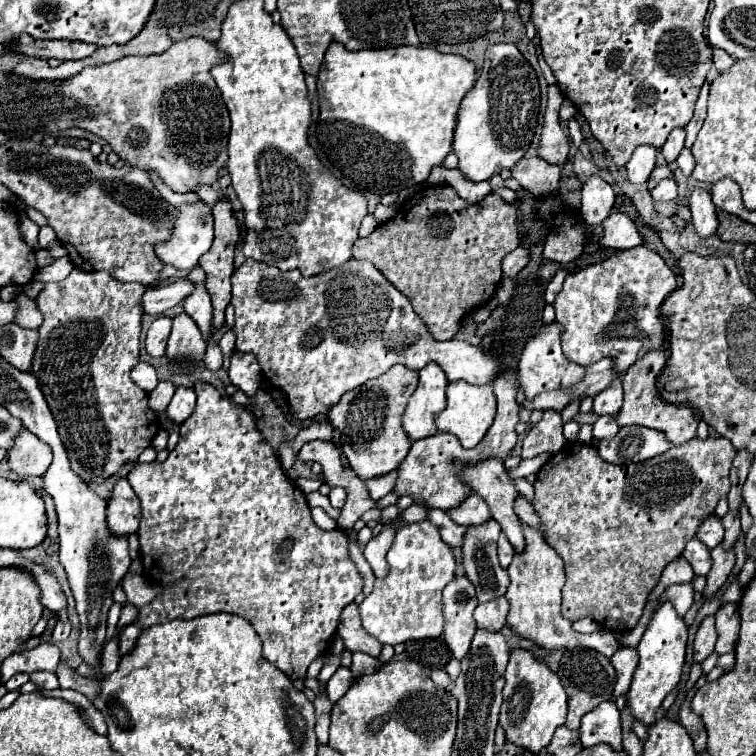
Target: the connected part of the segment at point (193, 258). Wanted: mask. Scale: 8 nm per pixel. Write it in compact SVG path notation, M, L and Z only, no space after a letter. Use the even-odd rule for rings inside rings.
M196 202L196 204L180 204L174 220L174 228L168 240L158 242L154 246L154 252L164 264L172 264L178 270L192 270L198 264L198 258L210 250L214 240L214 226L212 226L212 206L206 202Z

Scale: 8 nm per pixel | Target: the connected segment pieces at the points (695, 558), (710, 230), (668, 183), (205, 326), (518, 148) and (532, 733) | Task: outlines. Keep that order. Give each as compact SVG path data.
M692 538L686 544L682 556L690 562L690 566L692 566L692 570L694 570L696 576L706 576L710 572L710 568L712 568L712 558L710 558L708 548L704 548L702 542L696 540L696 538Z
M694 188L690 196L690 210L694 218L694 230L700 238L710 238L718 230L718 216L716 206L710 198L710 194L704 188Z
M662 180L650 194L652 194L652 200L656 200L656 202L670 202L678 196L676 182L674 180Z
M204 286L192 288L192 294L184 298L184 310L198 324L204 338L208 340L212 328L212 304L210 304L210 294L206 292Z
M494 44L486 50L486 60L480 72L476 86L466 94L462 100L462 108L458 114L458 126L454 134L454 154L458 156L458 170L472 182L482 182L492 178L492 174L500 174L504 168L512 170L528 152L534 130L536 118L540 110L540 84L536 78L534 68L530 62L520 54L514 44Z
M512 650L510 664L506 668L506 686L504 686L504 704L500 712L500 726L504 728L506 742L522 746L534 754L546 748L556 732L566 722L568 704L566 690L556 674L542 662L538 662L526 650Z

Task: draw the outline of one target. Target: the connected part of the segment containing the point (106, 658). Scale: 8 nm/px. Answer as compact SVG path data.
M114 634L112 639L107 642L102 651L100 657L102 674L109 675L118 668L118 662L120 662L120 650L118 650L118 640L116 640L118 634Z

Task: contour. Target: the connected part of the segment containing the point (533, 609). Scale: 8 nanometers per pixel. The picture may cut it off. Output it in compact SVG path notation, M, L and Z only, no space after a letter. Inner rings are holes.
M522 526L526 536L526 550L524 554L514 554L512 564L508 566L510 574L510 588L506 592L506 598L510 602L510 614L508 614L508 626L510 630L526 640L532 640L534 644L546 648L546 650L558 650L558 648L574 648L574 646L586 646L592 648L604 656L612 656L618 650L618 640L614 632L592 632L592 634L578 634L572 630L572 622L568 622L562 616L562 586L564 586L564 560L556 554L556 550L540 536L538 530L530 526Z

